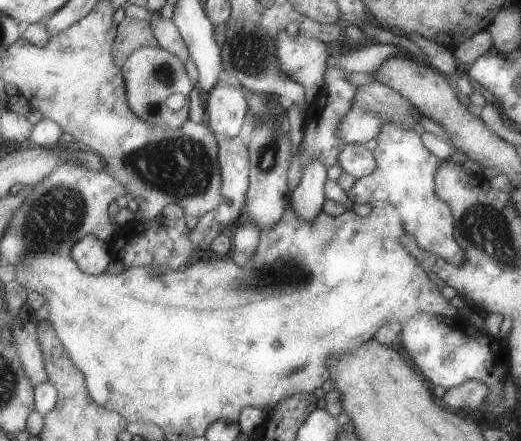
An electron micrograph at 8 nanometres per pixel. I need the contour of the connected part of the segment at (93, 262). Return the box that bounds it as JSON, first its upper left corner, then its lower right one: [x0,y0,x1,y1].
[71,234,116,275]

